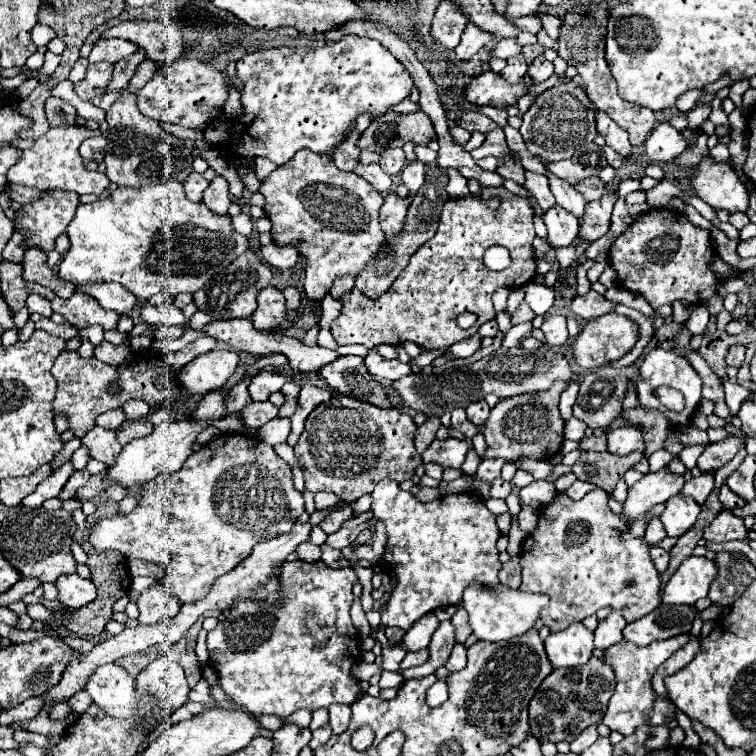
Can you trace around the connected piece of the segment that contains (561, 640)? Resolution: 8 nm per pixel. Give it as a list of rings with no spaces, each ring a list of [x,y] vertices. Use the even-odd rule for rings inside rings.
[[[572,623],[564,631],[550,633],[544,643],[552,667],[580,667],[592,657],[592,641],[592,631],[588,631],[582,623]]]

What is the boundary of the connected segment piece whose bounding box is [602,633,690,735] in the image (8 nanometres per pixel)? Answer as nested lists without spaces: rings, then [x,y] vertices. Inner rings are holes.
[[[676,635],[666,641],[656,641],[646,647],[632,645],[628,641],[620,641],[604,651],[604,661],[614,669],[616,675],[616,691],[608,703],[608,709],[604,713],[602,723],[608,725],[612,731],[618,731],[622,735],[632,735],[636,727],[640,725],[660,725],[670,719],[674,719],[674,707],[672,703],[658,703],[660,699],[654,695],[650,687],[650,679],[654,671],[672,655],[676,649],[682,649],[690,641],[690,635]]]

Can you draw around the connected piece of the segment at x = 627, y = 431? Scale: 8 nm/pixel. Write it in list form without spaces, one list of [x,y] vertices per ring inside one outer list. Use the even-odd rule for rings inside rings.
[[[620,427],[616,431],[608,431],[608,451],[614,455],[628,455],[632,451],[644,453],[642,431],[636,427]]]

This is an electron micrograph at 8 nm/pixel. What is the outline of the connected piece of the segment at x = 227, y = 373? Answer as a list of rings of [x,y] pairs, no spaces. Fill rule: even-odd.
[[[214,349],[184,365],[180,369],[178,381],[188,393],[204,395],[212,389],[220,389],[232,377],[238,361],[238,353],[228,349]]]

